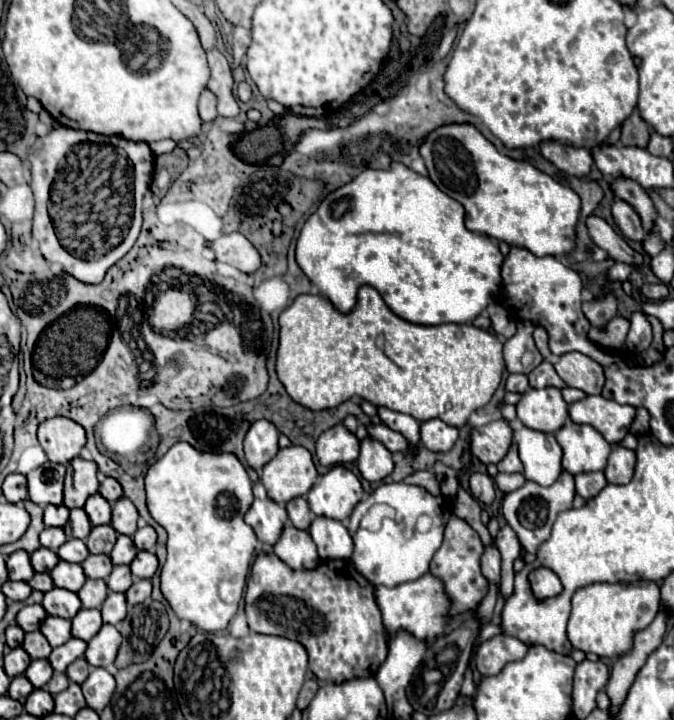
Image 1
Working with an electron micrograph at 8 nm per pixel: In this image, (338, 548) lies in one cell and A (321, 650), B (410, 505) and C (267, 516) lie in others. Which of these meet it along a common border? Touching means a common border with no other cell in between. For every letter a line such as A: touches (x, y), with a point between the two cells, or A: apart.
A: touches (335, 558)
B: touches (351, 538)
C: apart

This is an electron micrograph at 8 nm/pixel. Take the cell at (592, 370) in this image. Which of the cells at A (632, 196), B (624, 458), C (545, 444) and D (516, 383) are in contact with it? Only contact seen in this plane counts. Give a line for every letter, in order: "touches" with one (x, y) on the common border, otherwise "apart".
A: apart
B: apart
C: apart
D: apart

